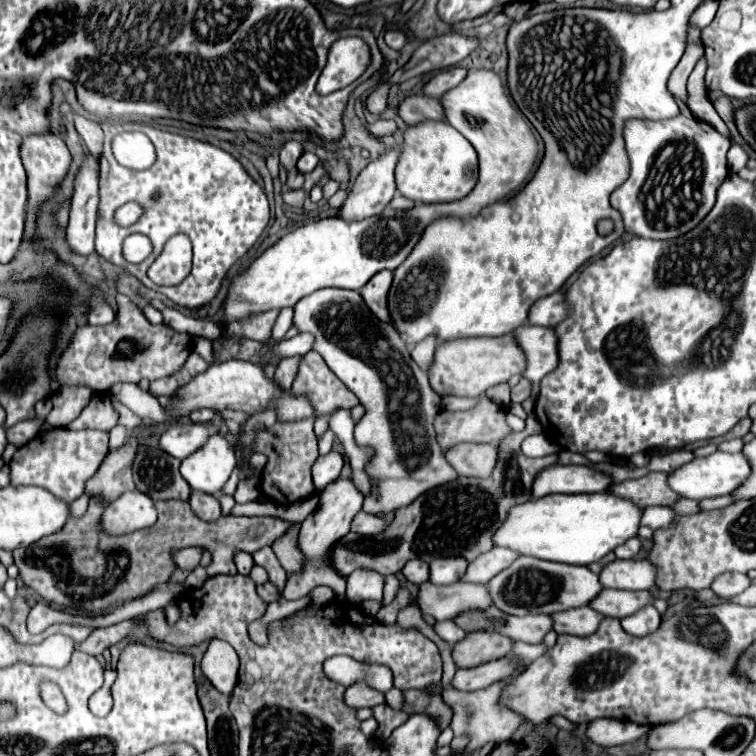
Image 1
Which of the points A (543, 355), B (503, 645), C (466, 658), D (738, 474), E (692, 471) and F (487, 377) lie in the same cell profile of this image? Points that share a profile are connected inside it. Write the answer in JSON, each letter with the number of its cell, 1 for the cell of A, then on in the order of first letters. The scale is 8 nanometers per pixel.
{"A":1,"B":2,"C":2,"D":3,"E":3,"F":4}

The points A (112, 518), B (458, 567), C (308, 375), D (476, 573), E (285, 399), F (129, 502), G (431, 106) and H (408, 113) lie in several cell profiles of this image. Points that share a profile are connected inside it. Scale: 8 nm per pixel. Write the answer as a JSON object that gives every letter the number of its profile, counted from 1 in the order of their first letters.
{"A":1,"B":2,"C":3,"D":4,"E":5,"F":1,"G":6,"H":6}

